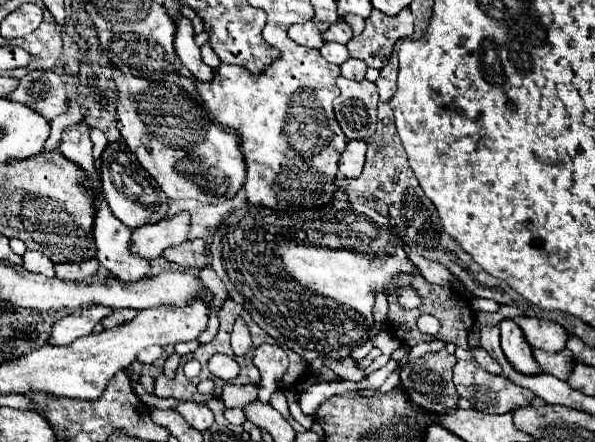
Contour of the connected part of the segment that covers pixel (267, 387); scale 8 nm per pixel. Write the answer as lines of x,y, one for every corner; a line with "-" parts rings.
265,345
265,349
259,347
255,353
255,365
261,371
261,383
259,383
261,401
269,401
273,393
273,371
279,371
279,359
283,359
283,351
273,345

